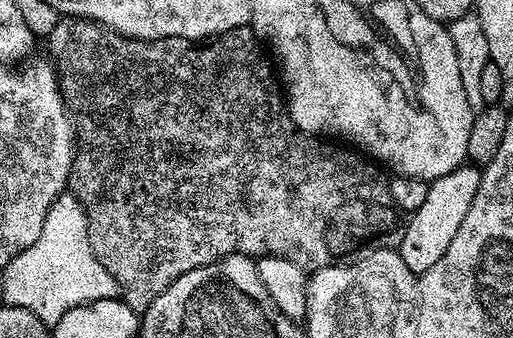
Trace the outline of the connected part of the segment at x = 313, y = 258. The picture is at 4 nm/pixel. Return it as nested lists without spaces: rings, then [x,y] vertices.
[[[62,17],[47,35],[46,43],[50,62],[56,68],[60,92],[64,95],[64,104],[68,107],[69,116],[74,117],[77,149],[68,187],[88,218],[88,240],[94,249],[94,257],[98,257],[110,277],[114,277],[114,281],[120,286],[119,298],[132,311],[144,312],[171,283],[178,281],[178,277],[190,273],[196,267],[219,263],[228,255],[273,255],[286,261],[294,261],[294,265],[311,273],[322,267],[341,266],[357,257],[368,257],[373,253],[399,248],[404,227],[402,219],[400,223],[401,216],[394,197],[388,192],[388,183],[380,180],[379,173],[375,171],[377,168],[363,154],[347,146],[335,147],[332,144],[335,142],[307,135],[296,128],[292,116],[288,114],[277,72],[274,67],[272,72],[272,67],[268,64],[269,56],[251,26],[239,27],[224,35],[212,37],[209,45],[201,49],[187,47],[181,41],[140,45],[126,37],[118,39],[109,35],[96,27],[90,19]]]

